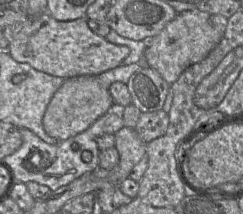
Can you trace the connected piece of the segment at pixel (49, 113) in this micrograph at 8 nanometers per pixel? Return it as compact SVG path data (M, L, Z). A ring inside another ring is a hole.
M83 75L67 78L55 92L42 119L45 132L59 142L85 131L94 121L105 114L113 104L108 89L102 86L97 76Z

